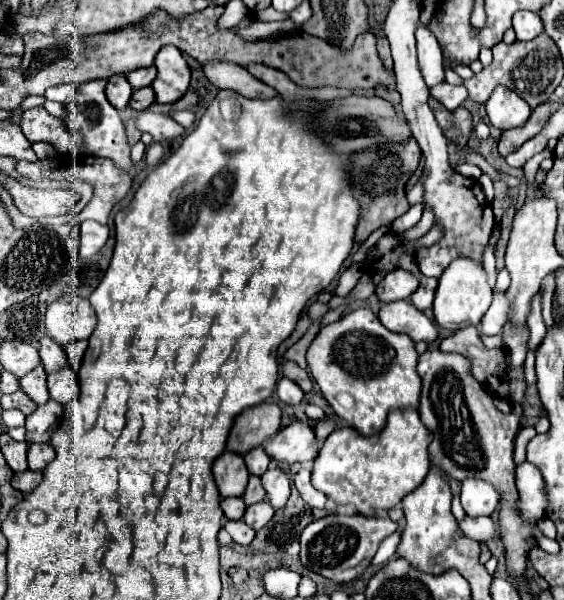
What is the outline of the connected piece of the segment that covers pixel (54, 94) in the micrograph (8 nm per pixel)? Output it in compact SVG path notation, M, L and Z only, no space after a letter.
M60 84L60 86L54 86L54 88L48 88L46 90L46 98L48 100L54 100L54 102L64 102L64 100L72 100L76 88L72 84Z

